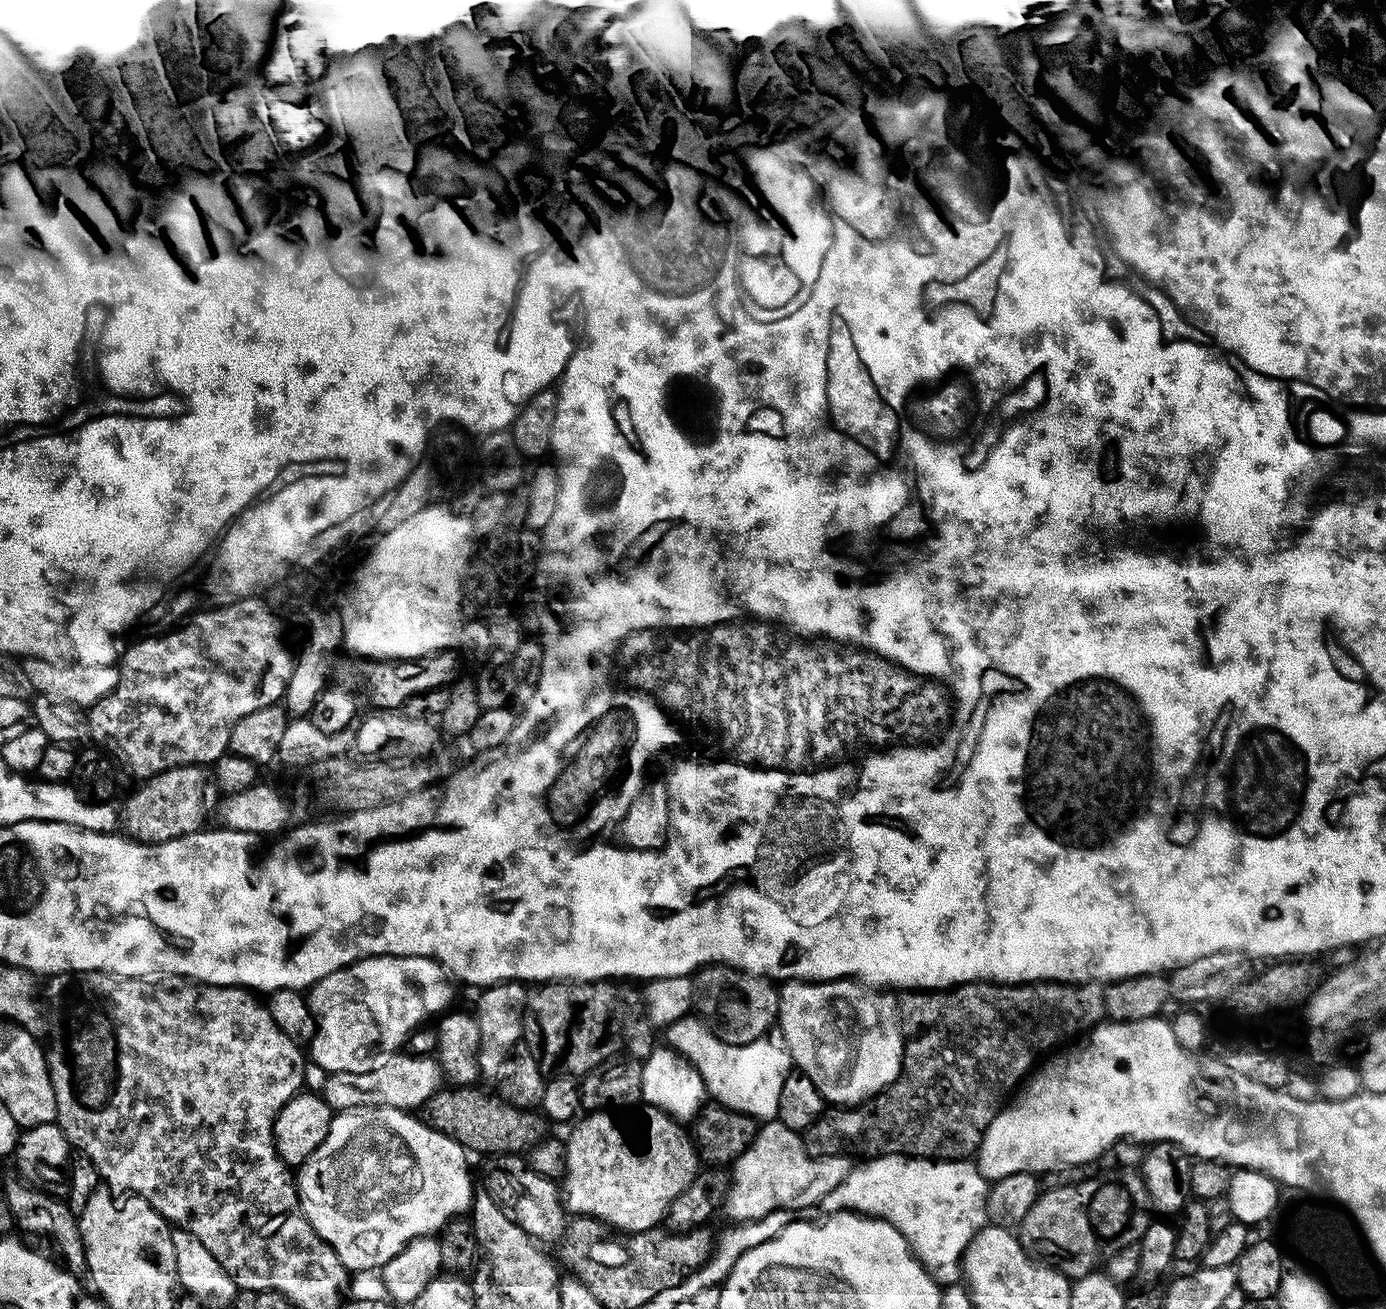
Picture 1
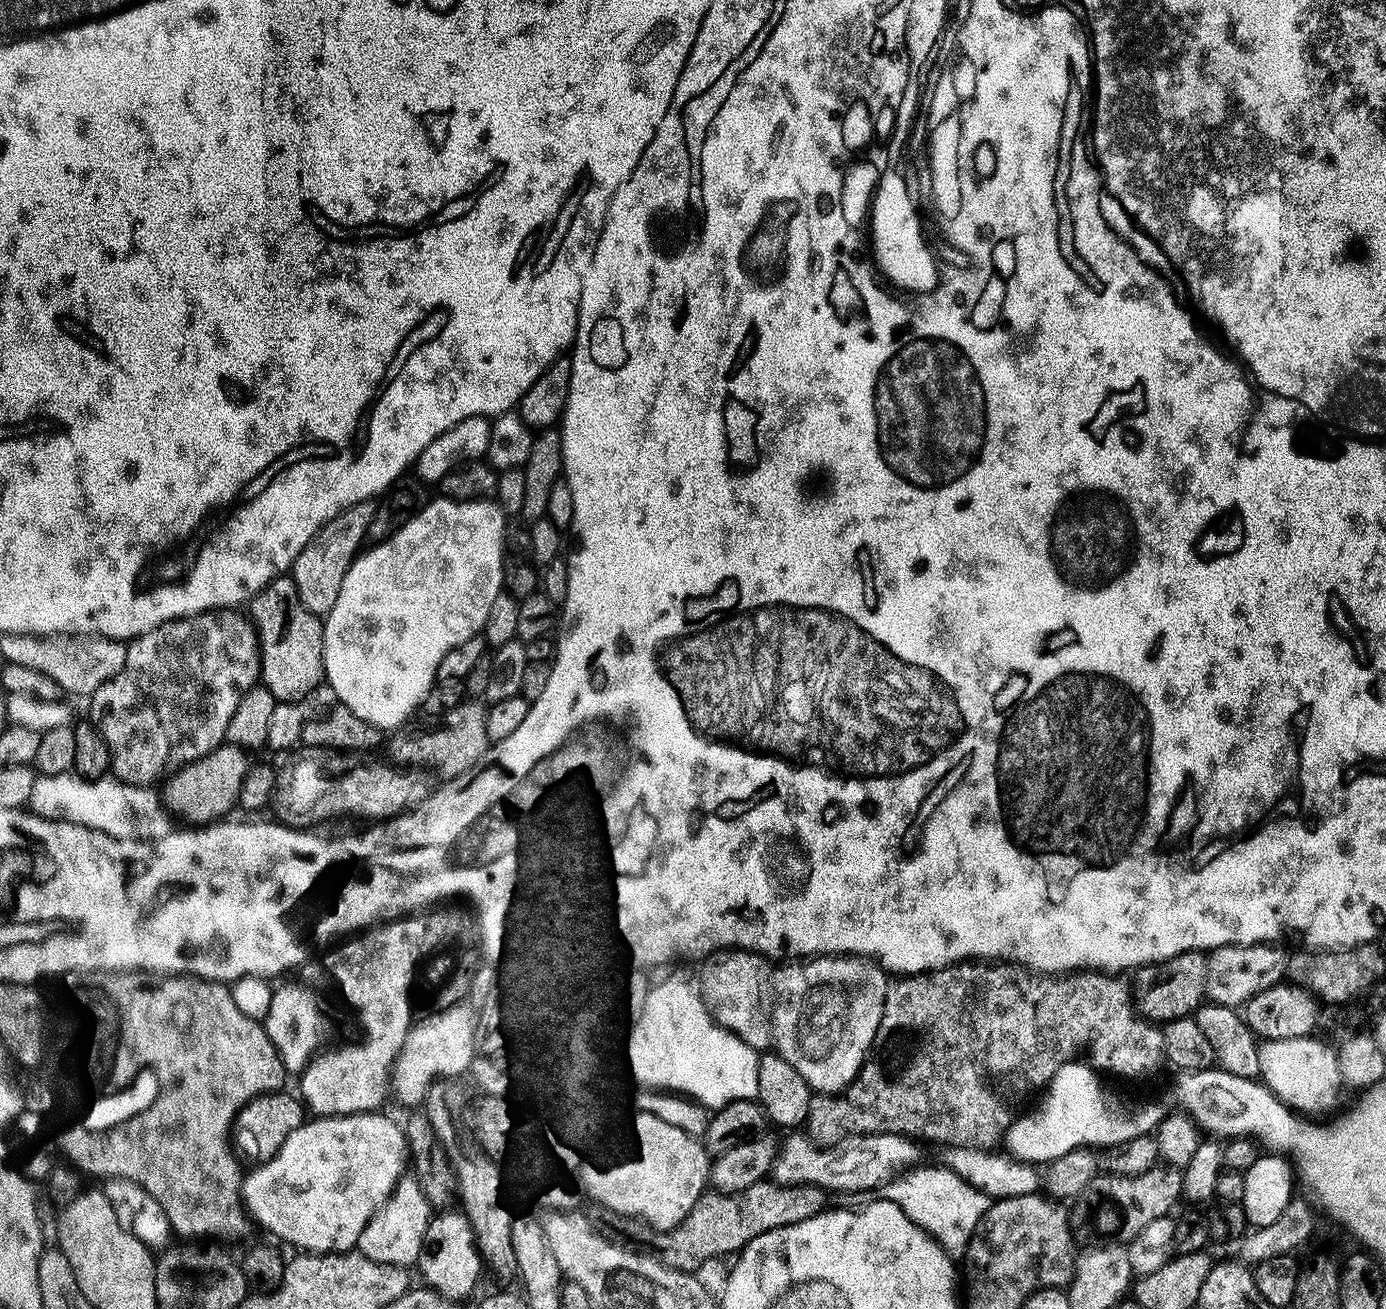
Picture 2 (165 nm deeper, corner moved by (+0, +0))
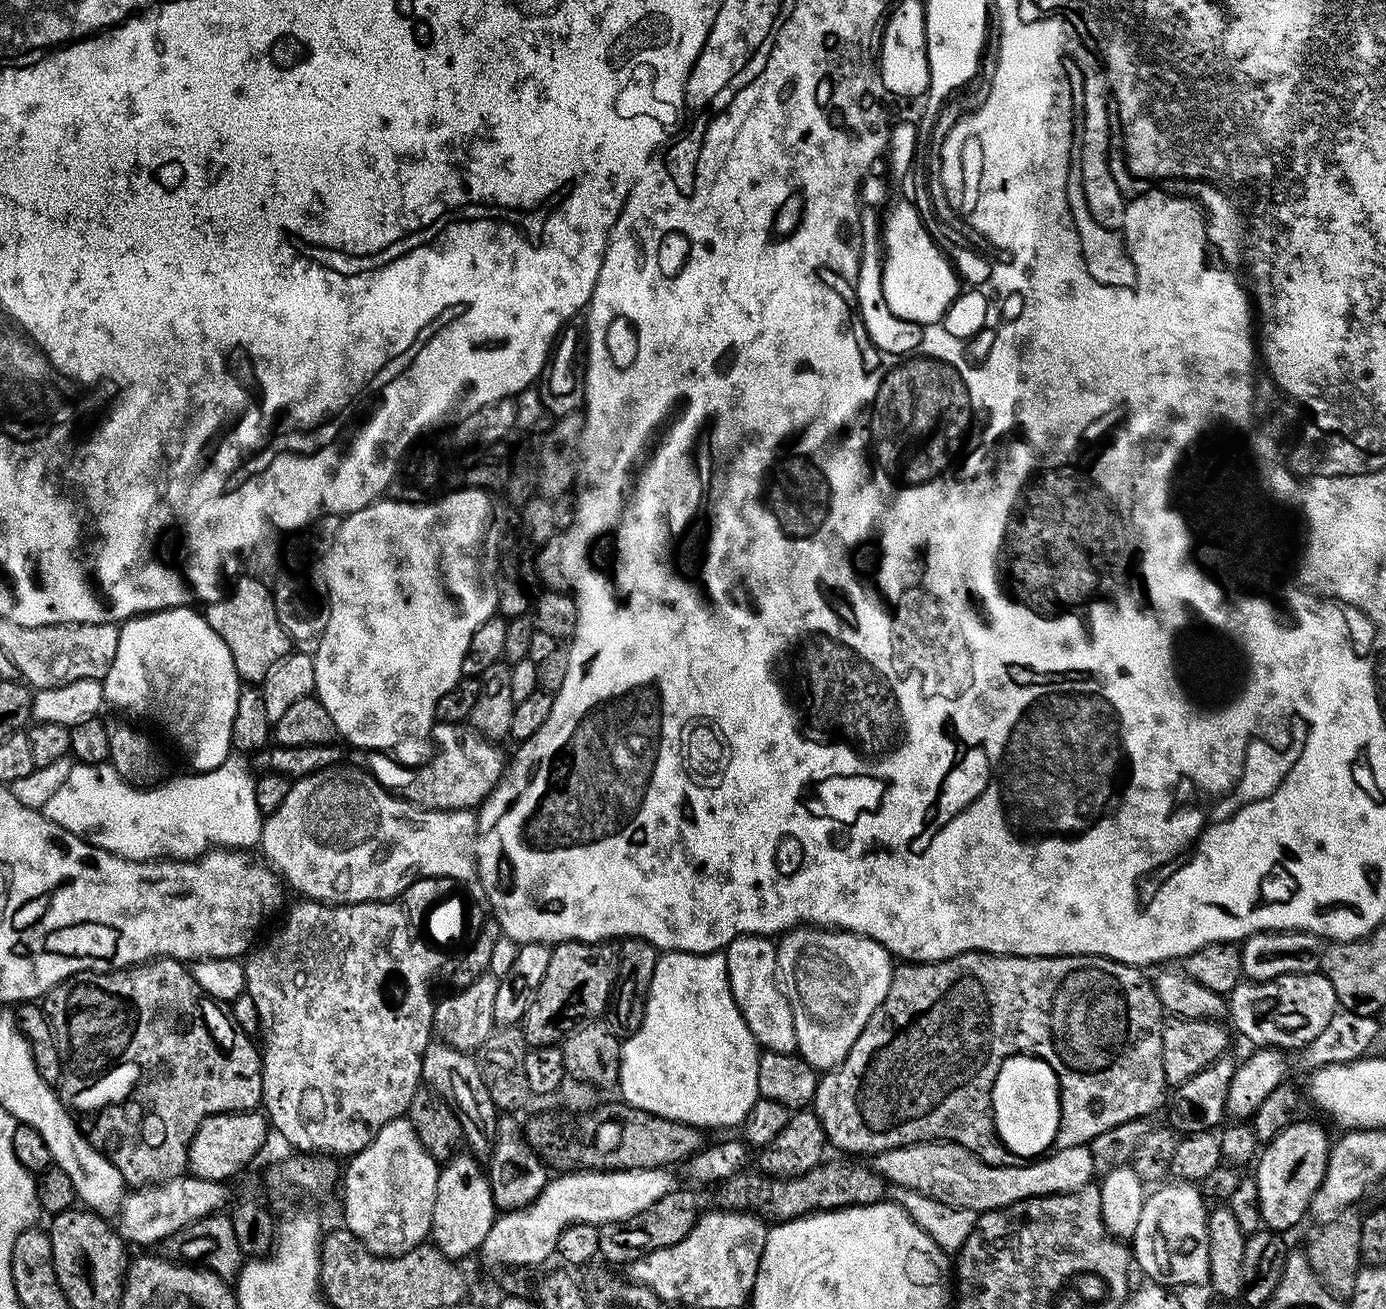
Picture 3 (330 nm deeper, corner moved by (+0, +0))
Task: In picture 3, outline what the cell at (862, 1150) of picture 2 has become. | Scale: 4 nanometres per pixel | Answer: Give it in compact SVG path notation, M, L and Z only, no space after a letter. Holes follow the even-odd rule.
M929 1142L910 1144L907 1148L891 1148L871 1157L873 1170L889 1185L897 1184L926 1194L955 1208L969 1208L978 1214L1004 1208L1019 1200L1034 1196L1053 1196L1056 1193L1077 1192L1093 1183L1096 1167L1091 1147L1079 1144L1070 1150L1056 1150L1051 1154L1023 1164L1021 1168L999 1168L987 1164L973 1152L957 1144Z

